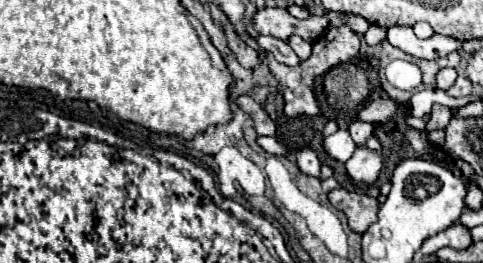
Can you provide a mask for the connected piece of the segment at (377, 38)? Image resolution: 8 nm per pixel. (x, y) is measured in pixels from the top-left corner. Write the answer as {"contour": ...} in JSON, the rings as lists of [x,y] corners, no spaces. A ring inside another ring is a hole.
{"contour":[[[372,24],[370,28],[368,28],[368,32],[366,32],[366,44],[368,46],[374,46],[374,44],[378,44],[378,42],[382,42],[384,38],[386,38],[386,30],[382,28],[382,26],[376,26],[376,24]]]}

